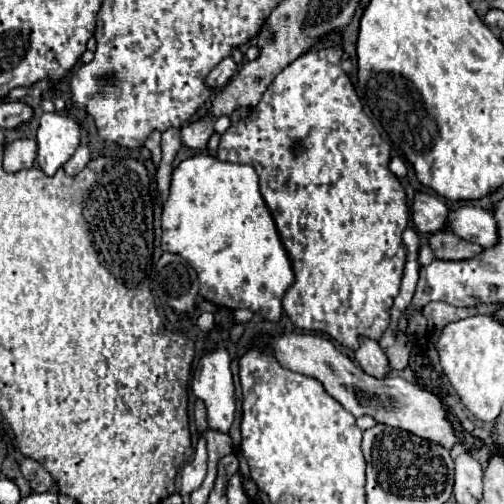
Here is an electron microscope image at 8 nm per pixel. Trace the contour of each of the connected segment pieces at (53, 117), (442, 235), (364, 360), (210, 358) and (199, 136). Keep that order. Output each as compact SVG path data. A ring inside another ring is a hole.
M45 112L37 130L37 164L47 176L53 176L77 150L81 128L71 116Z
M447 230L433 234L429 240L429 246L433 248L437 260L471 260L483 252L479 244L463 240L457 234Z
M359 338L359 350L355 350L355 358L361 364L361 368L373 376L373 378L385 378L389 376L389 360L385 350L379 346L379 342L371 338Z
M215 348L201 356L193 372L193 394L205 402L209 428L217 432L229 432L235 418L235 388L229 364L227 348Z
M205 114L189 124L185 124L181 128L181 142L185 146L189 146L191 150L203 150L207 146L209 136L215 132L213 124L215 124L215 116L213 114Z

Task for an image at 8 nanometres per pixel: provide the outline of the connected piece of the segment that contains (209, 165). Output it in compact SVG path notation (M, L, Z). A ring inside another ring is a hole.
M195 154L173 168L171 192L163 206L161 250L171 250L187 260L199 276L201 296L217 306L249 308L267 320L281 318L281 298L293 282L291 260L279 242L271 212L259 192L259 176L249 164L221 162L211 154Z

